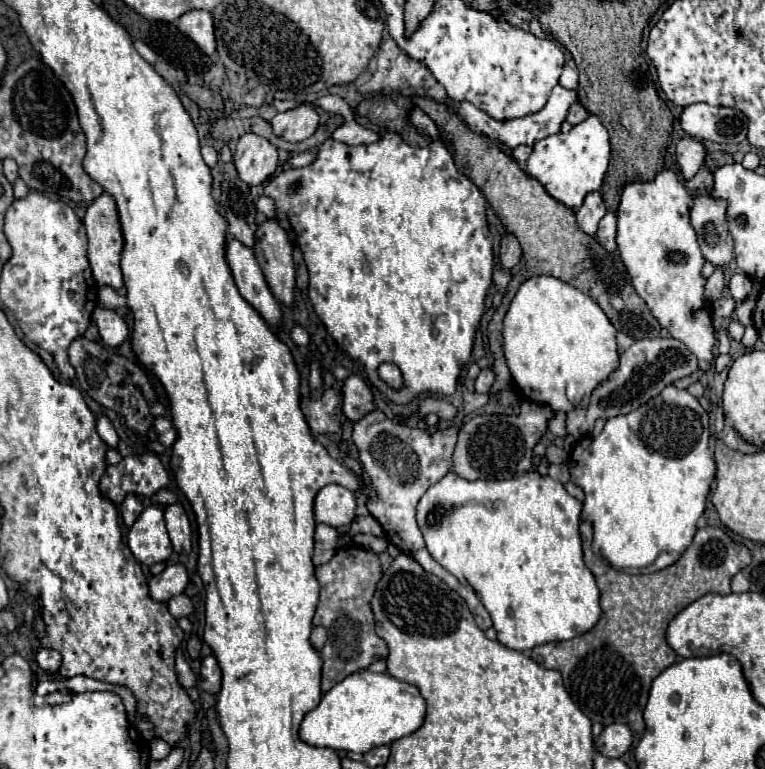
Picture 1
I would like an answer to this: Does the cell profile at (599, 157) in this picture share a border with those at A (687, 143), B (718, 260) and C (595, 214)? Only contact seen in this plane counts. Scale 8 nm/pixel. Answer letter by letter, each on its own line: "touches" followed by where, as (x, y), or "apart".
A: apart
B: apart
C: touches (584, 198)

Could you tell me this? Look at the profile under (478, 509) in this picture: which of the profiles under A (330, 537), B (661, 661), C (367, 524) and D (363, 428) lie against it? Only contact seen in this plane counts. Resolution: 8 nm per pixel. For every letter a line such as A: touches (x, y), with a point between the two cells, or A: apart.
A: apart
B: touches (598, 590)
C: apart
D: touches (417, 520)

